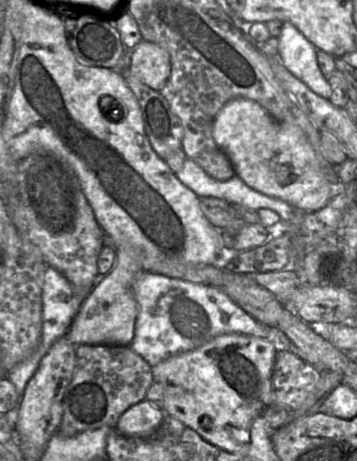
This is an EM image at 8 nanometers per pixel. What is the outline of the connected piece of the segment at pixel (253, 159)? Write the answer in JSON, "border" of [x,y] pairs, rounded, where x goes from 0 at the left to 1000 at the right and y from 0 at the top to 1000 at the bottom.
{"border":[[[658,213],[639,219],[602,254],[594,295],[641,343],[658,380],[692,403],[804,438],[829,458],[894,456],[938,423],[941,403],[916,390],[902,354],[846,282],[779,267],[709,217]]]}

